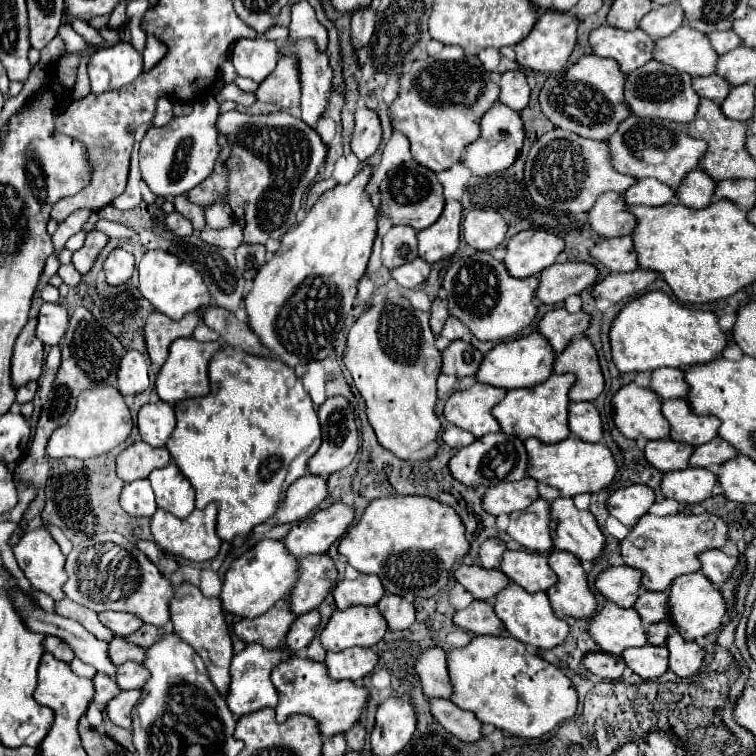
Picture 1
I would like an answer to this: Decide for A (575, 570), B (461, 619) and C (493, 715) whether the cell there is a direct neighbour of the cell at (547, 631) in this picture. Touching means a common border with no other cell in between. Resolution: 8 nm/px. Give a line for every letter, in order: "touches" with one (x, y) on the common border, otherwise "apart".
A: touches (551, 607)
B: touches (498, 617)
C: touches (516, 638)

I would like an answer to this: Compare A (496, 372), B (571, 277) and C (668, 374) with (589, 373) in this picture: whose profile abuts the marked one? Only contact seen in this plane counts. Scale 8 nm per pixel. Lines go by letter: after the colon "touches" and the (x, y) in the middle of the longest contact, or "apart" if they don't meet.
A: touches (553, 363)
B: apart
C: apart

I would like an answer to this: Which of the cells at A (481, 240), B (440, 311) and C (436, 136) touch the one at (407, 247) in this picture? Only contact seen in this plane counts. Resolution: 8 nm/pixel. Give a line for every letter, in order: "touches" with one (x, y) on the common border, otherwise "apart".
A: apart
B: apart
C: apart

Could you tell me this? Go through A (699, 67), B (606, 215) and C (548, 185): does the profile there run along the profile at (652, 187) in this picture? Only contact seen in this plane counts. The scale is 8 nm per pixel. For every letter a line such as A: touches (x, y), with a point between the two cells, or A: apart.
A: apart
B: touches (624, 200)
C: touches (629, 186)

